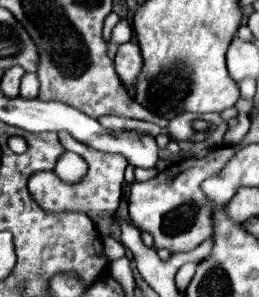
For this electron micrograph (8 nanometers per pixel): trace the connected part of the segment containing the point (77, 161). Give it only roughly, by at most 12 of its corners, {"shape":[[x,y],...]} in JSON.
{"shape":[[65,151],[55,173],[69,183],[85,175],[85,161]]}

